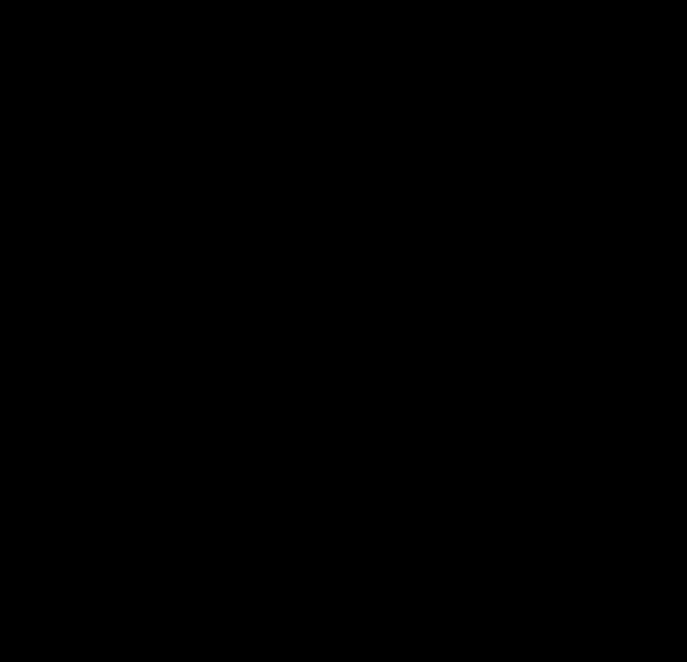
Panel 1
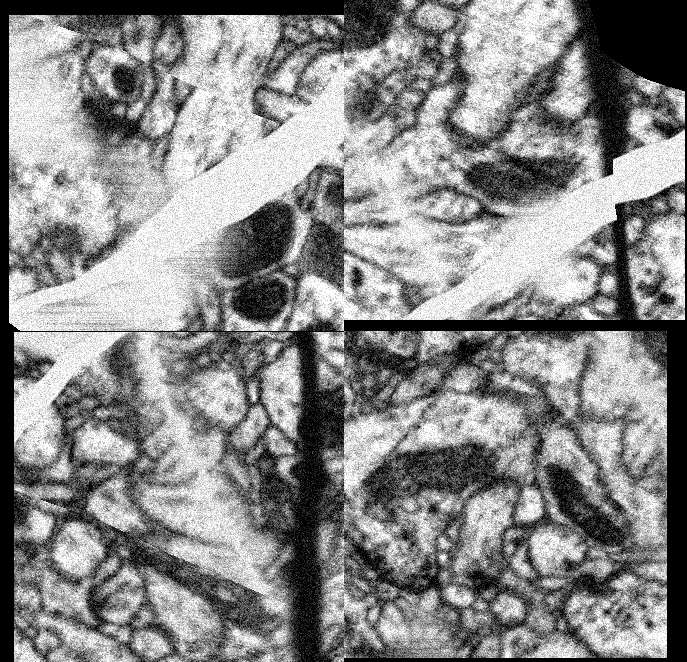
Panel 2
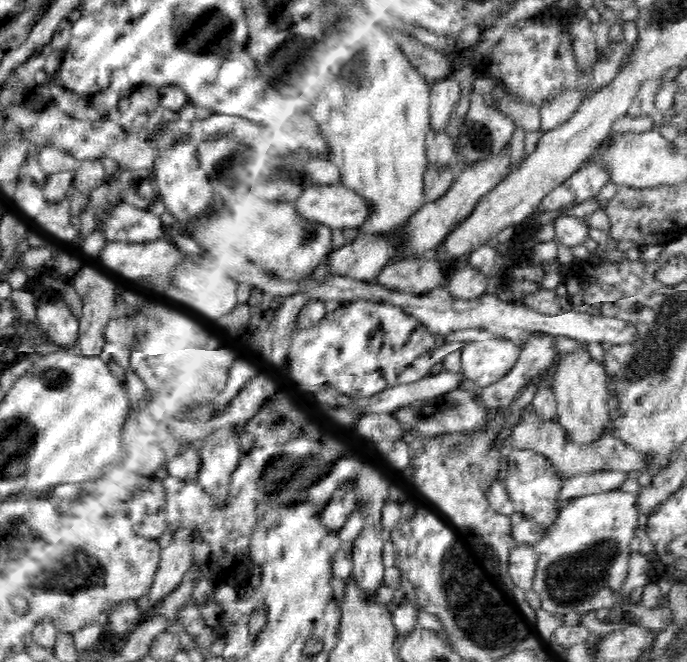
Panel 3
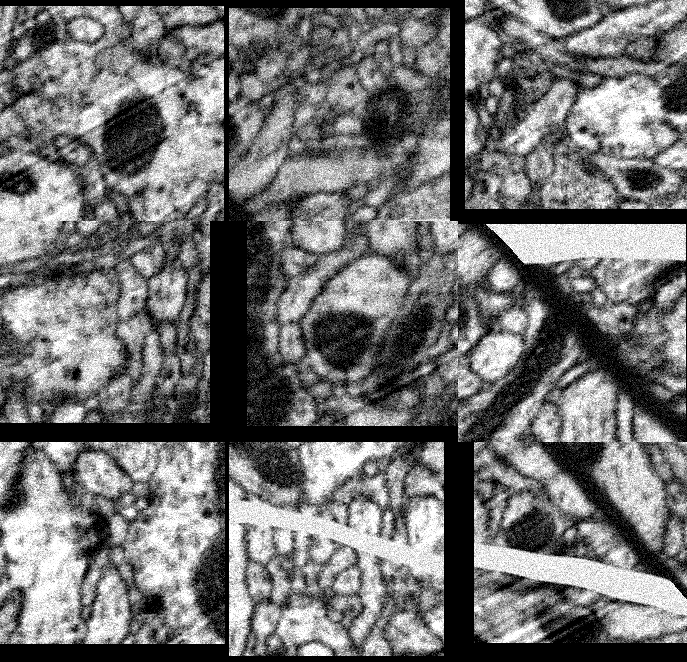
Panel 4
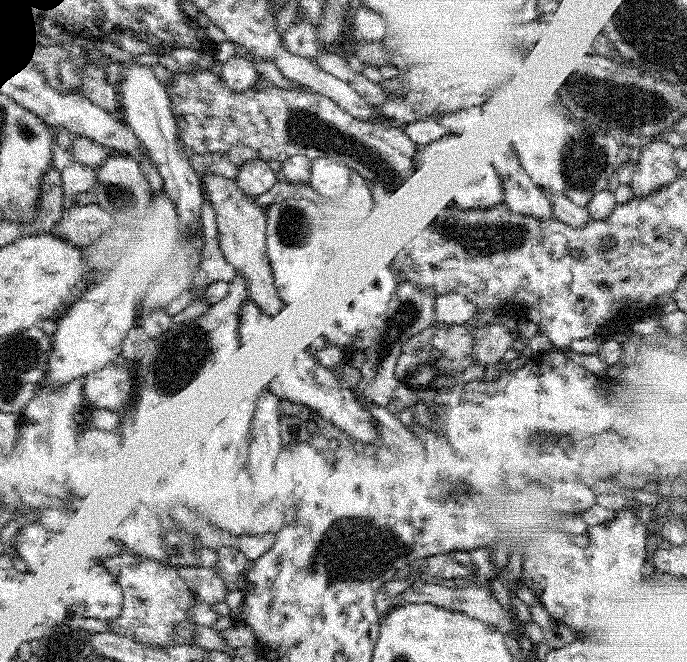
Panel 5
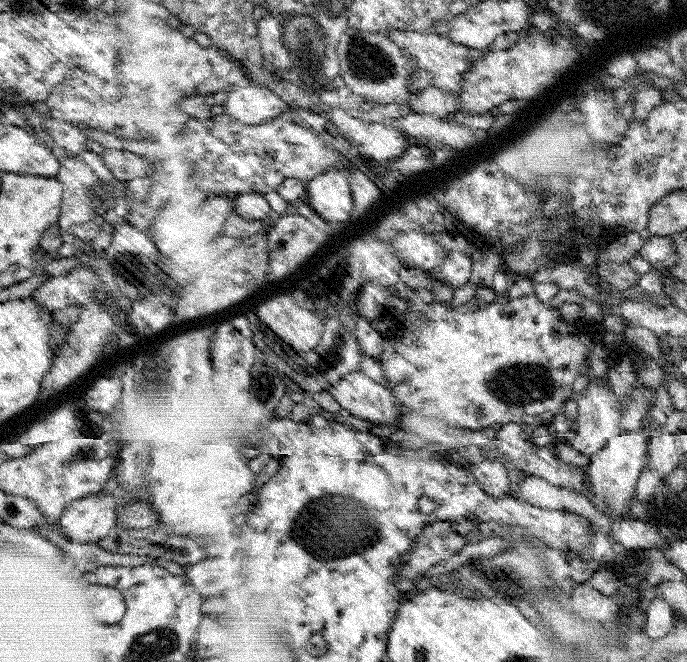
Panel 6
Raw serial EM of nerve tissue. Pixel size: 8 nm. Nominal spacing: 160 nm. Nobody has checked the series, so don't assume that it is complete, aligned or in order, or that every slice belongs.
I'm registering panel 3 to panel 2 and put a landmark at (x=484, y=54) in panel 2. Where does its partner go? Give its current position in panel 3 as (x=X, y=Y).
(x=365, y=589)

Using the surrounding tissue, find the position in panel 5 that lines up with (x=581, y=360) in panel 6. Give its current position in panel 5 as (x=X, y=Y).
(x=602, y=427)

